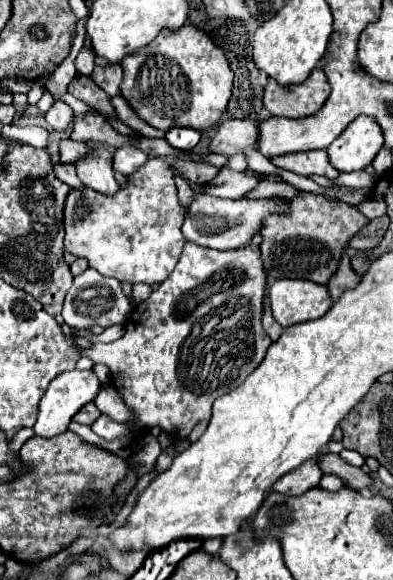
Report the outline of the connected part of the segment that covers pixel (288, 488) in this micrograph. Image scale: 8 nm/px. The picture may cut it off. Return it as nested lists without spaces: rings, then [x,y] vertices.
[[[310,459],[302,463],[296,471],[290,471],[290,475],[284,475],[274,483],[272,491],[284,493],[284,495],[302,495],[304,491],[316,487],[322,479],[322,471],[316,467],[316,459]]]

